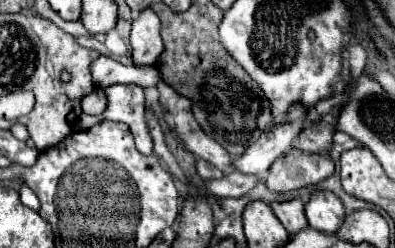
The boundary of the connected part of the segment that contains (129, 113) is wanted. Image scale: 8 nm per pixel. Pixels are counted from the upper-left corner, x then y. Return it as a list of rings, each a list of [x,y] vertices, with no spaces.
[[[112,85],[106,87],[108,107],[100,115],[80,115],[76,129],[90,129],[102,121],[122,121],[130,127],[136,147],[144,155],[152,155],[152,137],[146,121],[146,97],[140,85]]]

